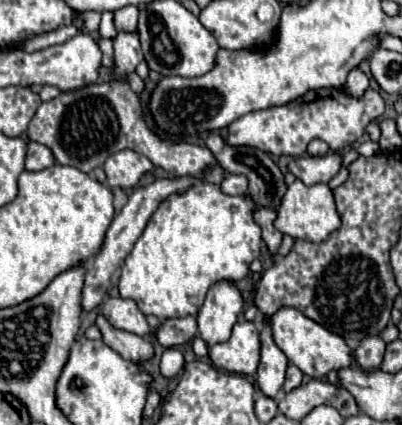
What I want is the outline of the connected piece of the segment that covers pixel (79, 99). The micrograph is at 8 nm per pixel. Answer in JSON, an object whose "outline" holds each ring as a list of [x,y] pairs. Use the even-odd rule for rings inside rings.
{"outline":[[[112,80],[106,84],[88,84],[72,92],[62,92],[54,100],[42,102],[30,122],[28,138],[50,148],[58,164],[74,166],[86,174],[90,174],[98,166],[104,166],[106,158],[120,150],[134,150],[172,176],[194,174],[204,176],[214,184],[220,184],[220,180],[224,178],[222,168],[216,164],[208,148],[184,140],[160,138],[148,126],[138,94],[132,92],[128,82],[120,80]],[[206,164],[216,164],[212,174],[202,174],[202,168]]]}

